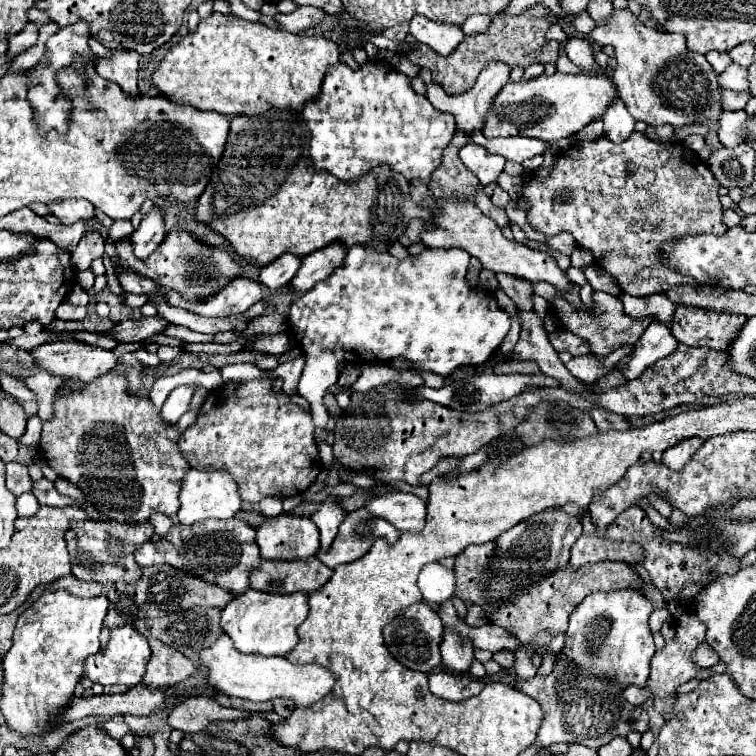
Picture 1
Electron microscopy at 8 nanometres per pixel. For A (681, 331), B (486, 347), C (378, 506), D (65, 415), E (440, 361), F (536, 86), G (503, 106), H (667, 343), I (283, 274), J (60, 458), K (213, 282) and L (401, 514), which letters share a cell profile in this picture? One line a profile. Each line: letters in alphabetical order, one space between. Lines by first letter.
A
B E
C L
D J
F G
H
I
K

